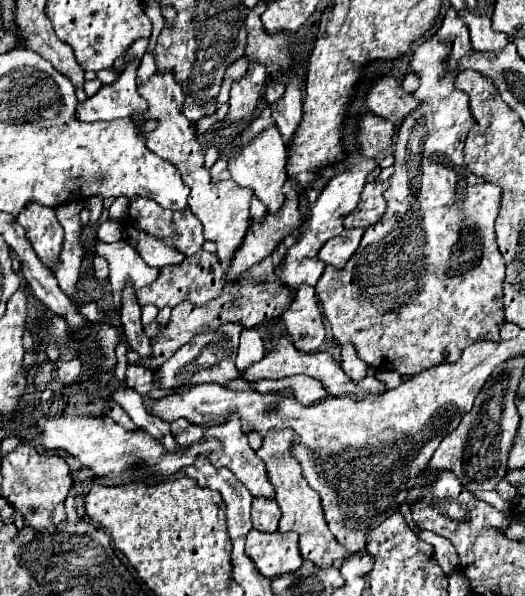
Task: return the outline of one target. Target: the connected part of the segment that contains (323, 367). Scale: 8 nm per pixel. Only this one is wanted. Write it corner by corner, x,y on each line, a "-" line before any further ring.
282,334
278,338
278,344
272,352
268,352
262,360
254,362
250,368
246,368
244,372
240,372
240,378
242,380
248,380
248,382
258,382
258,380
264,380
264,378
270,378
270,380
276,380
276,378
286,378
286,376
294,376
294,374
306,374
306,376
312,376
312,378
318,378
324,388
332,394
332,396
338,396
342,398
344,394
352,394
356,398
364,398
366,394
380,394
386,390
386,384
380,382
376,376
366,376
362,382
352,382
344,370
340,368
340,364
336,362
336,358
330,354
330,352
314,352
314,354
306,354
306,352
298,352
288,334

